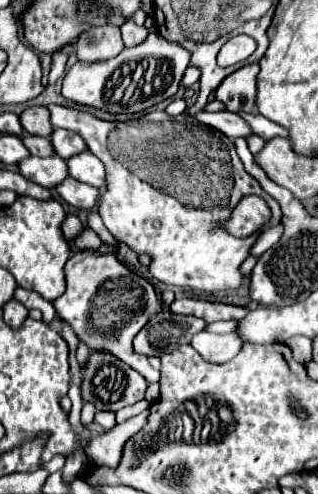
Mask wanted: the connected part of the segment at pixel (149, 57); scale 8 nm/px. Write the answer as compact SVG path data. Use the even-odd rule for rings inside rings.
M151 33L141 45L123 49L117 57L99 63L75 63L63 79L61 95L77 105L103 109L109 113L139 113L169 97L179 89L185 69L189 67L189 51L177 43Z

